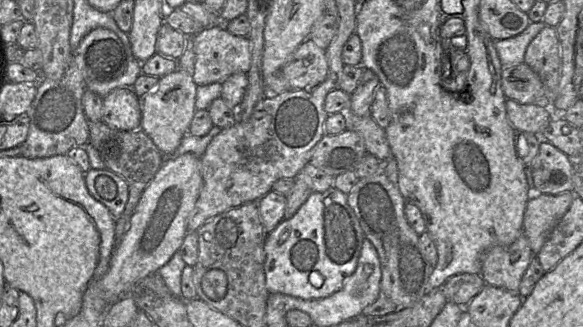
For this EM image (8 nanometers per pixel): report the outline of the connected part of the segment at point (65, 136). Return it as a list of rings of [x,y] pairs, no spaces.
[[[95,28],[86,34],[72,51],[71,63],[57,80],[41,78],[36,84],[36,96],[26,115],[30,125],[28,136],[21,145],[26,158],[45,158],[67,154],[73,147],[89,142],[89,121],[84,114],[82,96],[90,81],[109,81],[120,77],[127,66],[127,56],[120,38],[106,28]]]

